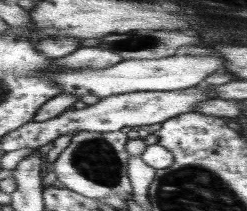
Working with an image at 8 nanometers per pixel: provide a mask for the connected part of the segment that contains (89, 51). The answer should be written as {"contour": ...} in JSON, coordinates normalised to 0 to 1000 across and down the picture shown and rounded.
{"contour":[[[328,223],[304,251],[287,251],[279,270],[239,280],[231,299],[255,322],[296,327],[425,327],[441,308],[466,308],[494,284],[482,256],[441,232],[409,232],[409,223]]]}

